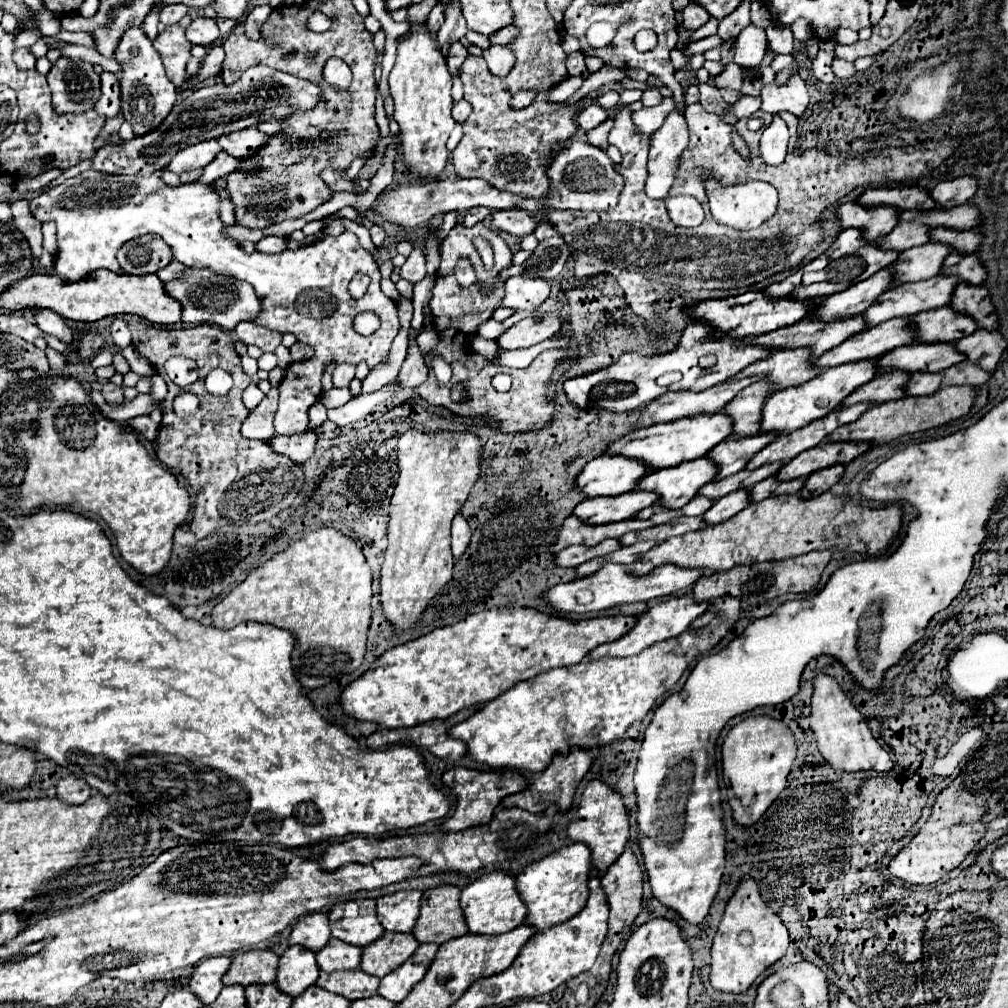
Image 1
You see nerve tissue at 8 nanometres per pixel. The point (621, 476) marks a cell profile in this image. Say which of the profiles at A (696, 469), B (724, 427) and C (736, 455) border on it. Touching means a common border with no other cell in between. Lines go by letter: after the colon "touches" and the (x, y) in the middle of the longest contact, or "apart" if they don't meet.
A: touches (642, 478)
B: touches (631, 457)
C: apart

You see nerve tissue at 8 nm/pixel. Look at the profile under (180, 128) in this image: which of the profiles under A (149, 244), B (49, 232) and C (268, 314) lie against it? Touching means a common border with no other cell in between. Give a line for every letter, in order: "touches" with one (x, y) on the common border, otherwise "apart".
A: apart
B: apart
C: touches (123, 174)

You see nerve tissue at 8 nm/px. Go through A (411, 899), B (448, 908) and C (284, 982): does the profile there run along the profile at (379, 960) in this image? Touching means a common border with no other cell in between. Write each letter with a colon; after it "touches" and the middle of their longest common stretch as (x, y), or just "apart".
A: touches (397, 931)
B: touches (414, 938)
C: apart

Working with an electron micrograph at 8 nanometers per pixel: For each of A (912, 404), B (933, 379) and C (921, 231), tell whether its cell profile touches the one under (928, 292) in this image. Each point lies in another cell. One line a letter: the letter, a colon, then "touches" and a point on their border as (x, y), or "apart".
A: apart
B: apart
C: apart

